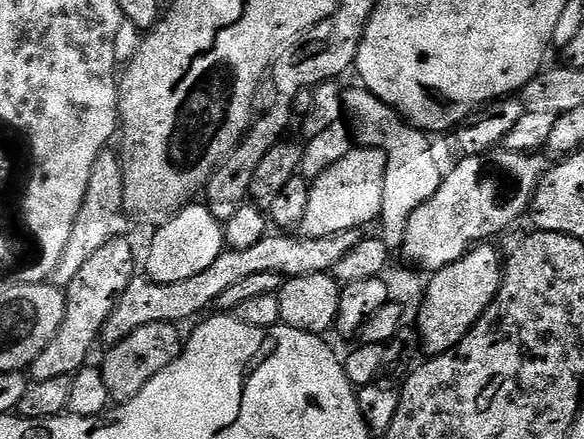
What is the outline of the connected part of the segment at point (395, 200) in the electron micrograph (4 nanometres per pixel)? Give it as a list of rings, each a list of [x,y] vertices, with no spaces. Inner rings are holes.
[[[356,85],[343,92],[343,106],[346,114],[353,117],[351,127],[354,138],[364,148],[379,149],[387,155],[387,169],[391,175],[385,179],[382,192],[381,213],[379,224],[383,227],[379,233],[388,252],[402,250],[405,231],[408,229],[408,219],[413,211],[436,194],[437,188],[443,182],[445,173],[441,171],[439,161],[431,147],[430,136],[423,130],[407,122],[395,109],[377,99],[362,86]]]

